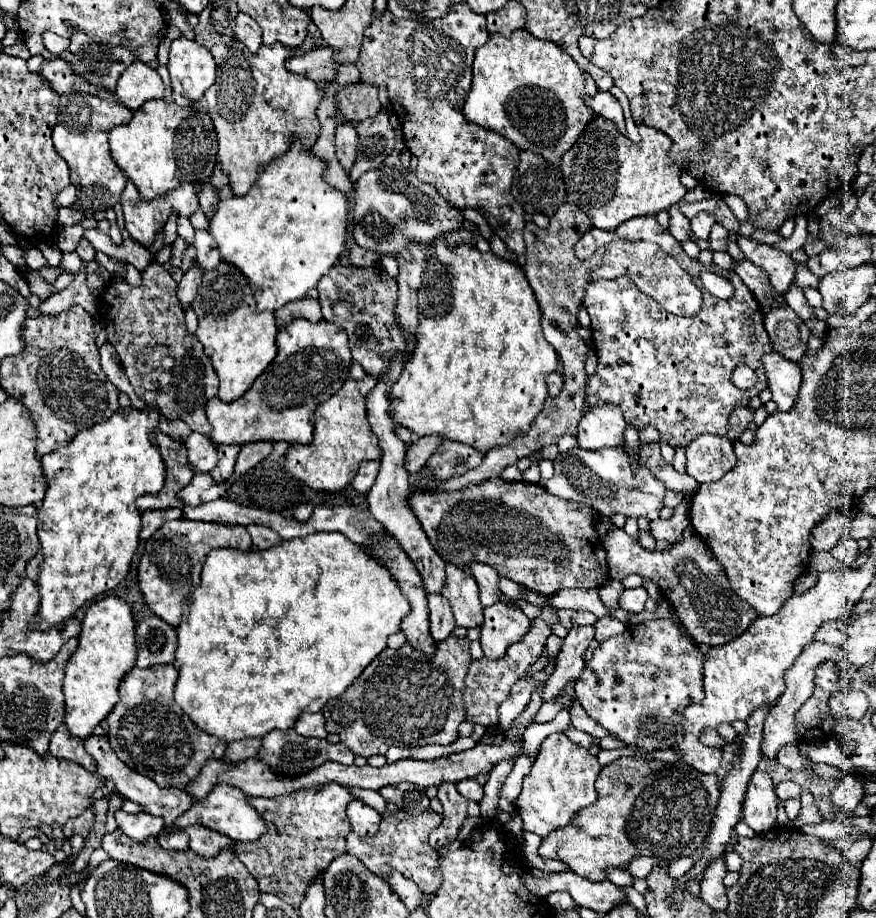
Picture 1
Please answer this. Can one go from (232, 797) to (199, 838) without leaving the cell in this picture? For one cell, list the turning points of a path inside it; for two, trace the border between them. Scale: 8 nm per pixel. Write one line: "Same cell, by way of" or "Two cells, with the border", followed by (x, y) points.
Two cells, with the border (183, 830), (188, 826), (199, 824), (224, 834), (224, 836), (228, 836), (233, 841)

